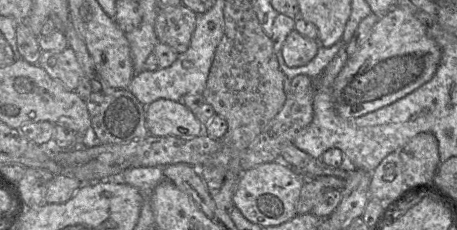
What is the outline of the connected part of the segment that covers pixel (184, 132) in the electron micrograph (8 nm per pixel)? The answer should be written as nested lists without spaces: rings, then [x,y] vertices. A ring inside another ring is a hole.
[[[158,99],[145,108],[149,135],[192,138],[204,133],[205,126],[182,101]]]

